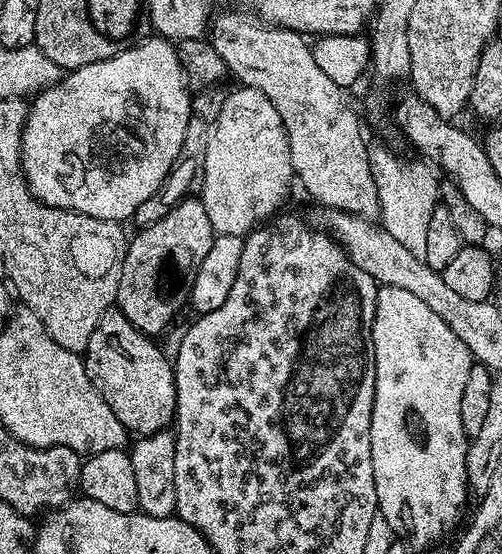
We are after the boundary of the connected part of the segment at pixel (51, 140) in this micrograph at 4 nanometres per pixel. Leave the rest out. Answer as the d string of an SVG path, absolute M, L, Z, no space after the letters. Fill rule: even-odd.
M150 36L136 46L128 47L124 52L96 64L84 64L80 68L63 73L58 82L33 95L34 103L29 103L26 117L22 123L20 139L20 173L34 197L44 204L61 210L75 210L84 216L104 220L107 224L122 224L122 221L133 219L136 208L152 196L152 192L162 189L162 182L168 176L172 164L178 159L180 144L184 144L184 128L188 128L190 115L191 91L187 89L186 78L178 60L175 47L161 36Z

